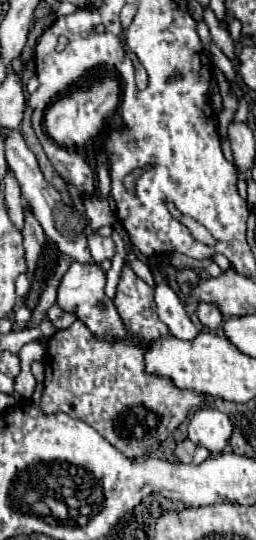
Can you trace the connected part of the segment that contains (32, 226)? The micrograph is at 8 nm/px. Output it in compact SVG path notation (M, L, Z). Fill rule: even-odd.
M26 212L24 220L26 224L24 224L22 236L24 236L24 250L26 250L26 274L32 278L36 272L42 248L46 244L46 234L32 212Z

